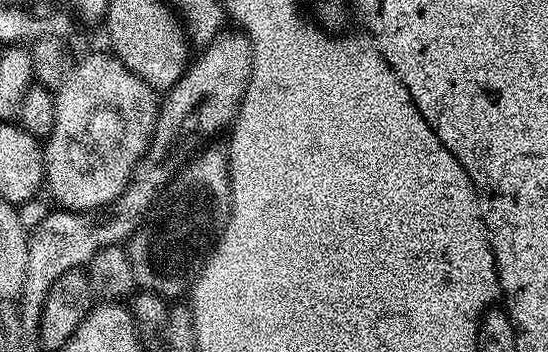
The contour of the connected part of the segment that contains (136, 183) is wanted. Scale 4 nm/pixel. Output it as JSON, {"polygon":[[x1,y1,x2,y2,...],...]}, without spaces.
{"polygon":[[223,29,207,46,201,47,199,54,202,55,198,59,195,57,187,65,182,79,161,99,158,107,158,119,154,125,154,135,150,137,146,154,136,164,130,177,130,183,124,188,124,192,120,192,117,200,110,202,97,212,58,208,55,209,55,214,54,211,47,213,46,219,39,226,33,227,32,233,29,235,28,268,24,276,22,299,18,302,18,315,23,335,37,335,40,312,44,308,48,288,52,288,52,284,56,284,56,280,60,280,60,276,64,276,64,272,85,267,92,260,92,256,96,256,96,252,100,252,100,248,116,246,129,240,138,231,146,215,150,213,154,203,158,201,162,191,172,181,174,175,182,169,184,163,189,162,191,157,198,153,203,145,202,138,210,138,213,134,220,133,222,129,225,131,237,118,238,105,242,103,242,97,248,88,248,80,252,72,254,49,250,47,249,37,241,29,234,29]]}

